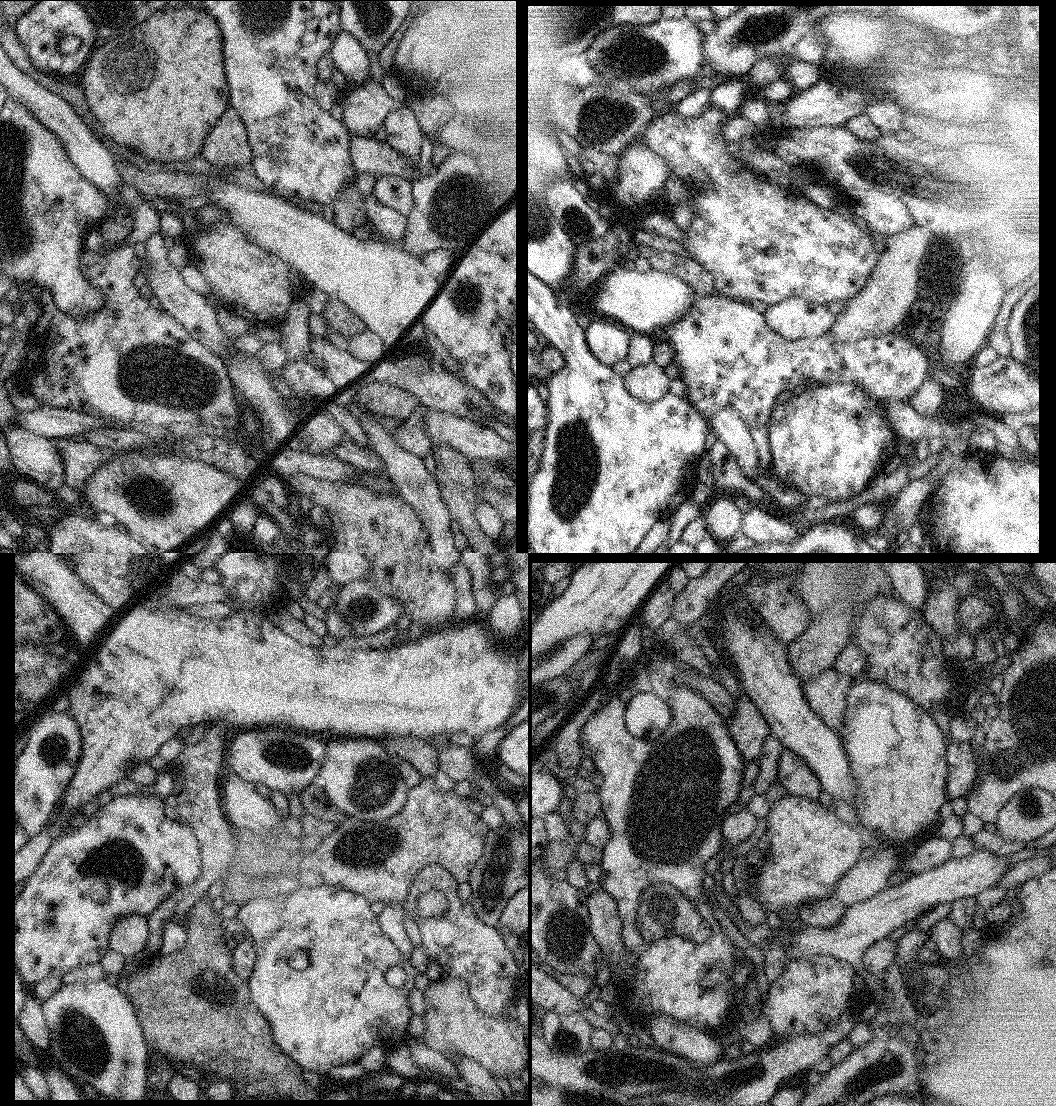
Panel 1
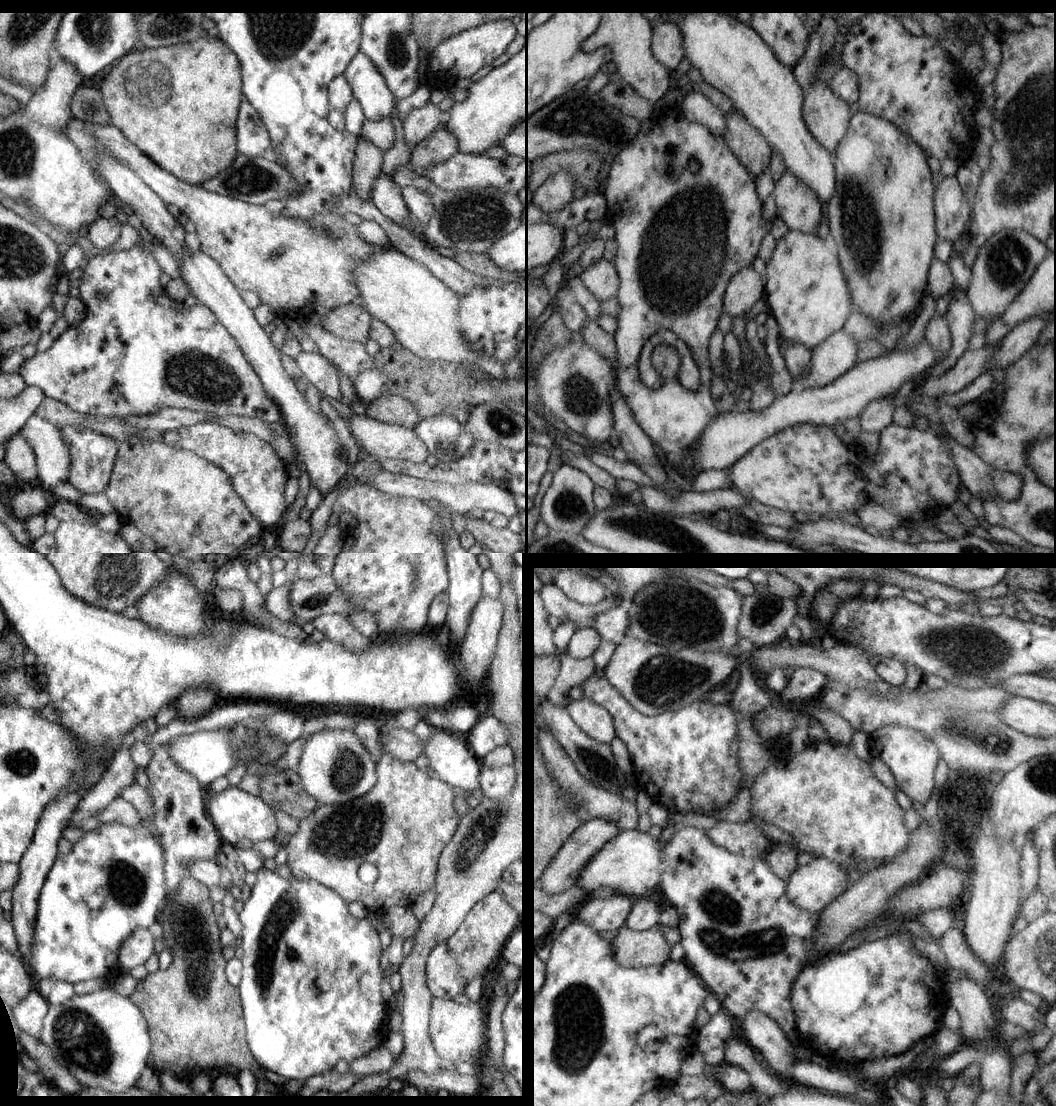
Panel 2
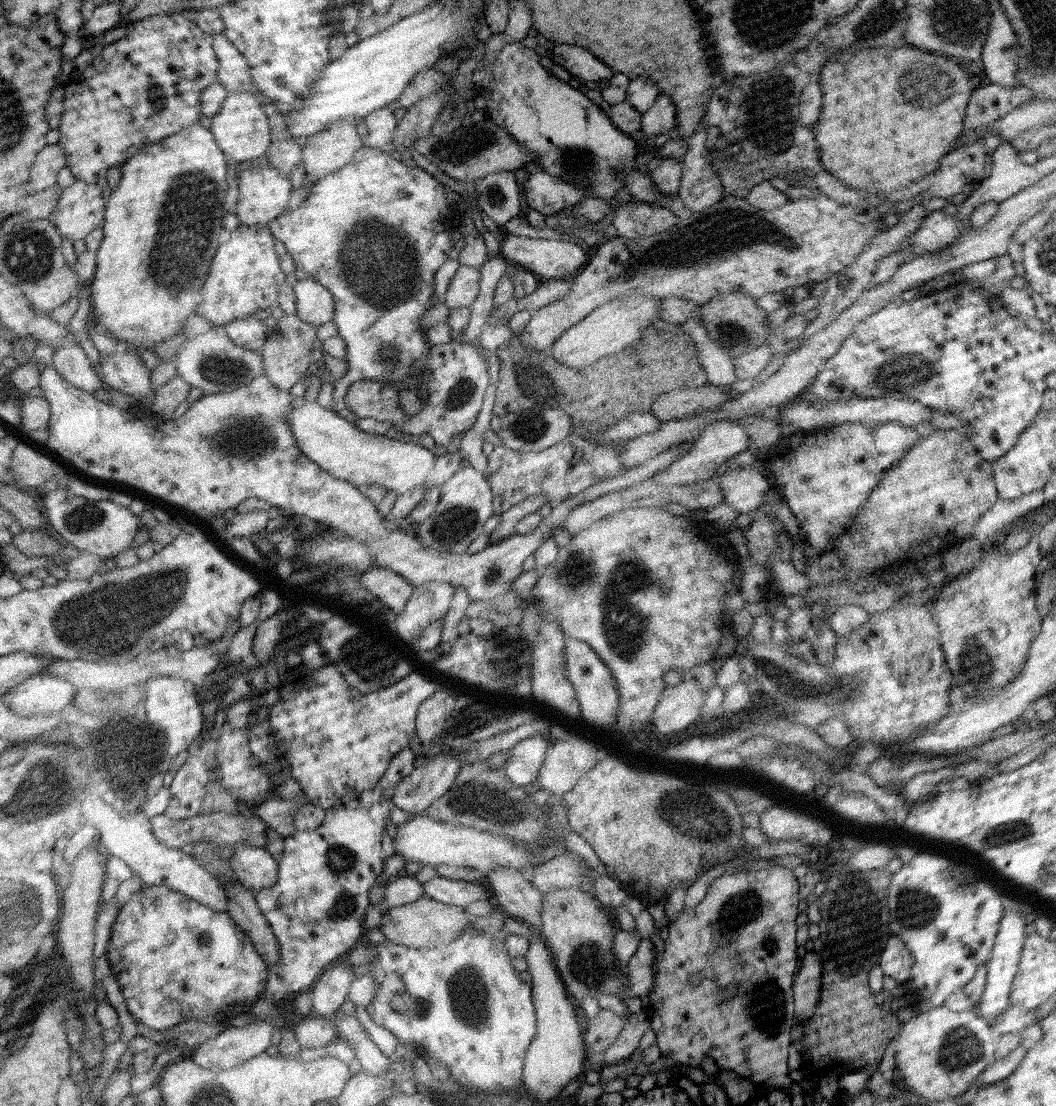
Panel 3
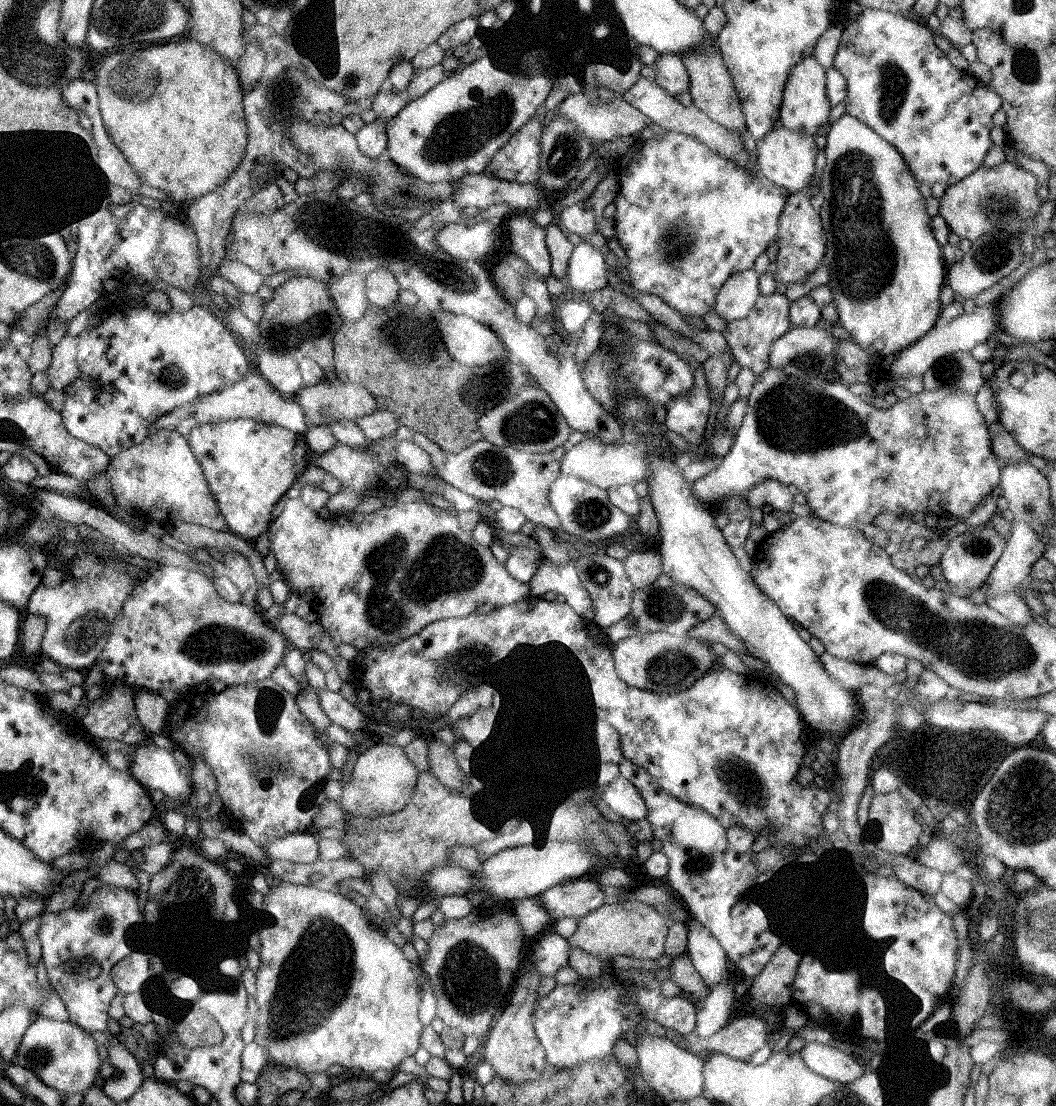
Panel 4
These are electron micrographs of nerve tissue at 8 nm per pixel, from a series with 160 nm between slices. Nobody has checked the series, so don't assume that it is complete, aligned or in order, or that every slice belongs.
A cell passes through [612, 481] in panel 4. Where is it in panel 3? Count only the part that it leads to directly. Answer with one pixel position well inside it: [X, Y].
[363, 459]

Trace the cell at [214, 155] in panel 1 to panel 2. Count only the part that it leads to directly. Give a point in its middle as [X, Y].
[254, 138]

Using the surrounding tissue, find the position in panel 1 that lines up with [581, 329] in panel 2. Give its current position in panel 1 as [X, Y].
[568, 875]

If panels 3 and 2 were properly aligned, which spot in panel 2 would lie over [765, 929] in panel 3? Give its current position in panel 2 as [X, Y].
[279, 928]

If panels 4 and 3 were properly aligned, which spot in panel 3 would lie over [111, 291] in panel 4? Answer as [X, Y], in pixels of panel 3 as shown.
[976, 288]

